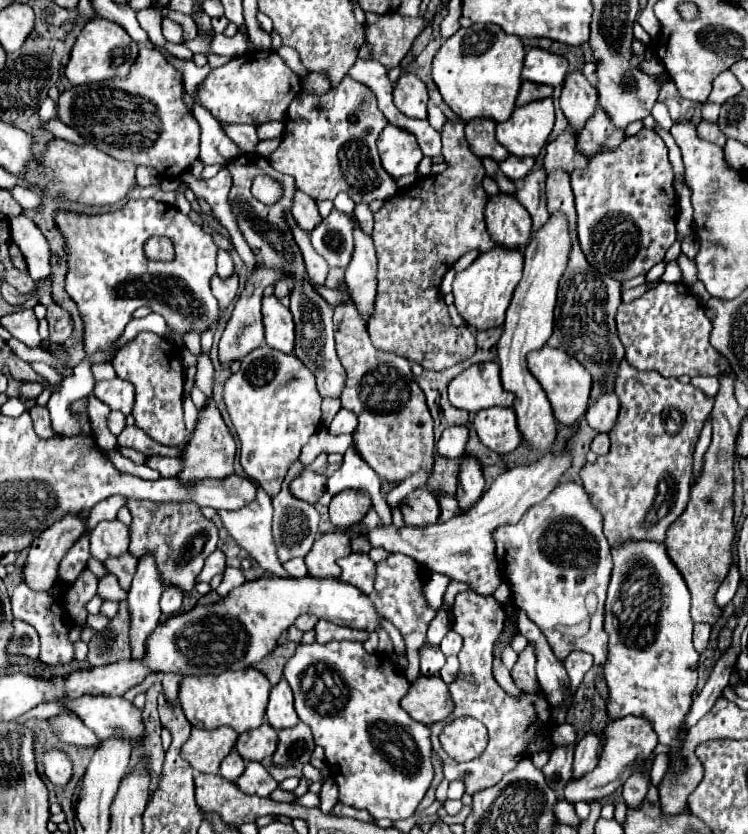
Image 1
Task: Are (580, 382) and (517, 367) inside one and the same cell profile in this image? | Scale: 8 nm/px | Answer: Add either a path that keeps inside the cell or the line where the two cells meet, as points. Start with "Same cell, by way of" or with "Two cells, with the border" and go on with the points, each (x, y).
Two cells, with the border (548, 345), (543, 346), (540, 350), (531, 352), (528, 355), (527, 362), (531, 374), (537, 378), (539, 384), (543, 387), (552, 406)

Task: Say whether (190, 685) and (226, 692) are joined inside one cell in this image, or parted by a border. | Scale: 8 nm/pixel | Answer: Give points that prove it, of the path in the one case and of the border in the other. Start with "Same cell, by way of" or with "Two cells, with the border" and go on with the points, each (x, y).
Same cell, by way of (208, 692)

